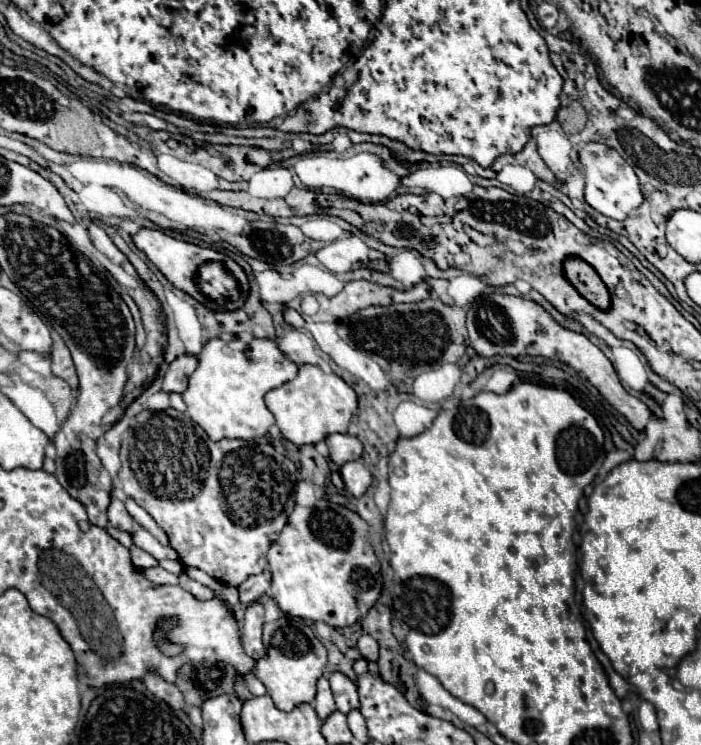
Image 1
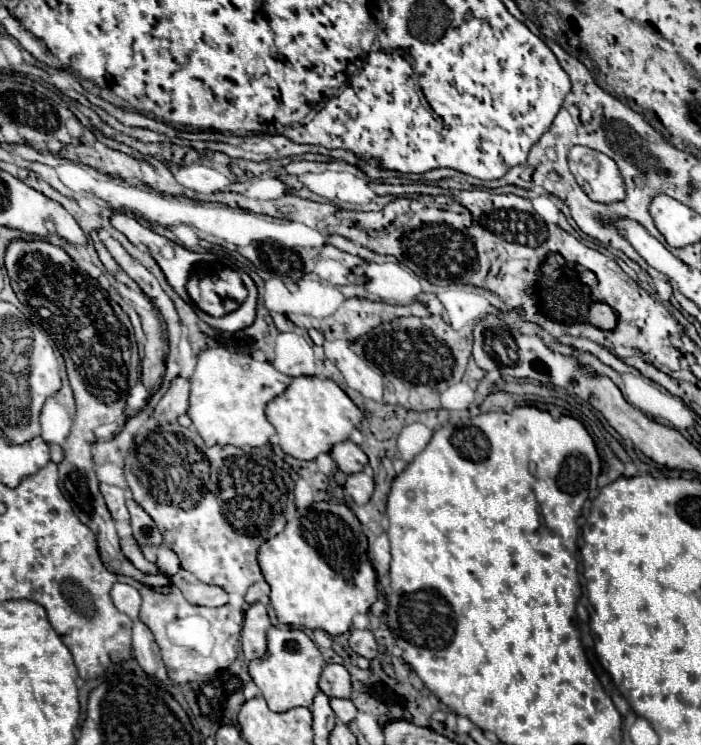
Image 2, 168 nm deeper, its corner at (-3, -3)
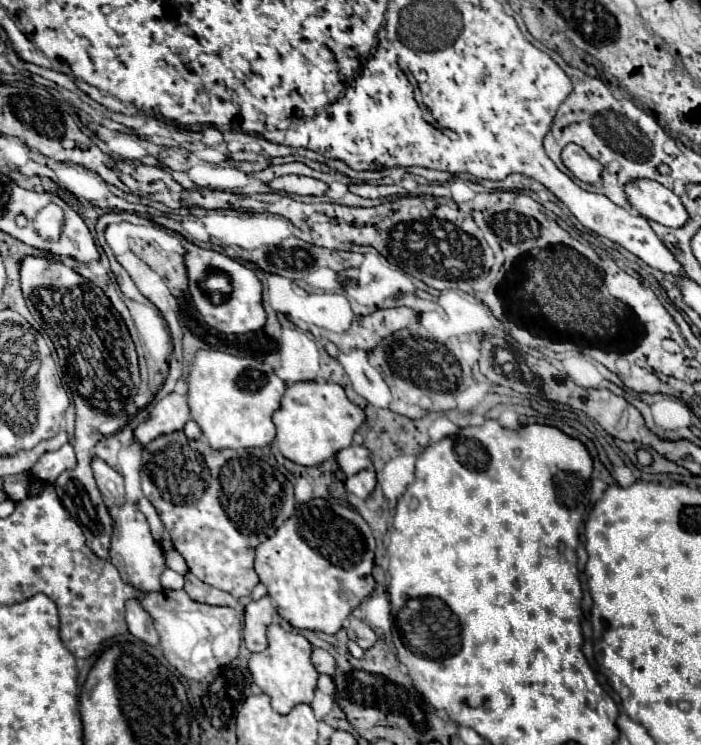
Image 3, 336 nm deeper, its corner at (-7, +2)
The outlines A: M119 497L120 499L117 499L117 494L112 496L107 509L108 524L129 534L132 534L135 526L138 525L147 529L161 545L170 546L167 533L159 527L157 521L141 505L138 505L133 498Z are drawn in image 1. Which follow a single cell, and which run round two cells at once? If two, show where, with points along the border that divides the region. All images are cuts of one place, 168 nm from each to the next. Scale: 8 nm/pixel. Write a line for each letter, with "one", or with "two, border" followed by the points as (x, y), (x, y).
A: two, border (123, 497), (126, 510), (137, 524)

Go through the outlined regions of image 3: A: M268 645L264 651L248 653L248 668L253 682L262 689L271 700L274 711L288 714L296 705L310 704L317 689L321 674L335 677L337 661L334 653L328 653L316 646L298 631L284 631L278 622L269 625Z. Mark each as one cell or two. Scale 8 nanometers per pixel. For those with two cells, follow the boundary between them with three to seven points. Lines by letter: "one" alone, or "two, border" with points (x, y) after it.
A: two, border (316, 646), (311, 652), (311, 663), (321, 673)

